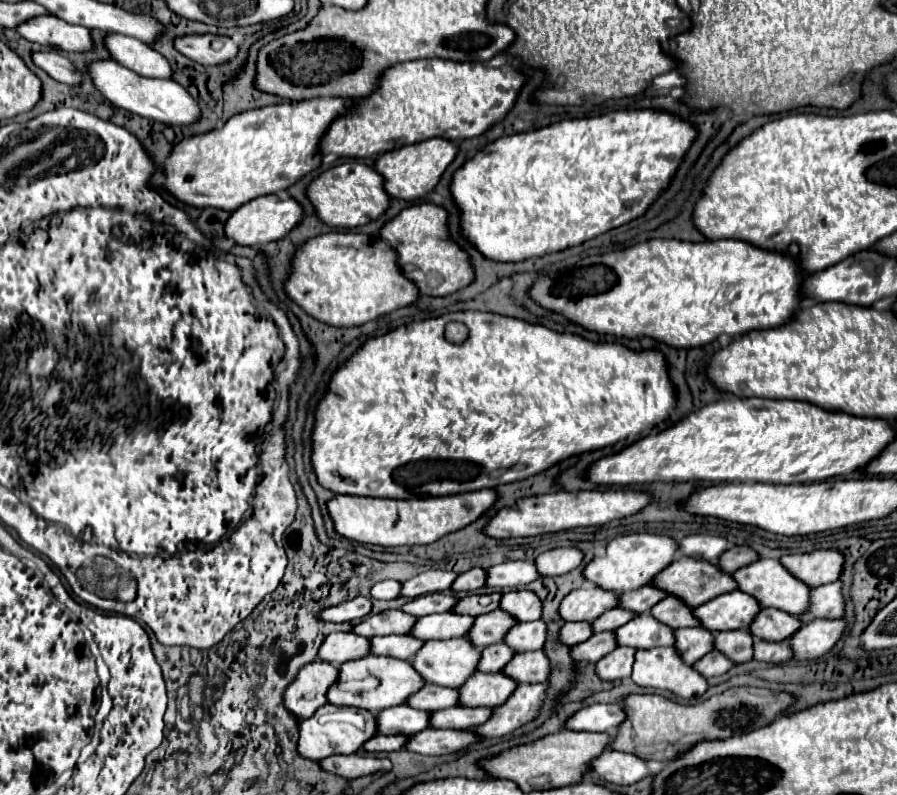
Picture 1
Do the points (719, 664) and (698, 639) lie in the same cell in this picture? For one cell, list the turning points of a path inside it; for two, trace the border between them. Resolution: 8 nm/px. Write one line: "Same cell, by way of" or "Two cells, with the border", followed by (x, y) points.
Two cells, with the border (692, 666), (694, 663), (696, 663), (696, 661), (699, 661), (702, 657), (704, 657), (706, 653), (715, 650)

